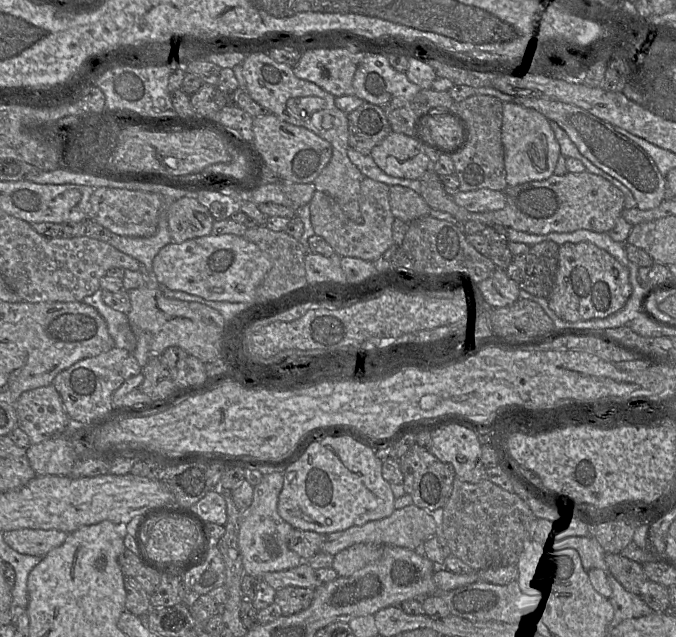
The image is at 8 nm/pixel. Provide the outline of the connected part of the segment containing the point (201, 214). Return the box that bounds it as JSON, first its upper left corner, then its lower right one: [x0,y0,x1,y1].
[167,197,215,243]

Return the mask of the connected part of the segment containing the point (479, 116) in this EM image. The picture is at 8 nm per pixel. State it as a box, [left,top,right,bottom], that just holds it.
[452,94,507,191]

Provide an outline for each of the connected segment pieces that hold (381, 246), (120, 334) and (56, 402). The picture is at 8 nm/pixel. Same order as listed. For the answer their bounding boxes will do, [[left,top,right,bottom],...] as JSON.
[[310,177,395,260],[82,289,136,353],[14,384,70,444]]

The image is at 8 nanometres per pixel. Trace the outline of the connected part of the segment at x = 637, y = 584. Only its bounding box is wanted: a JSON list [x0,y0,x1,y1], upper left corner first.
[604,553,647,594]

